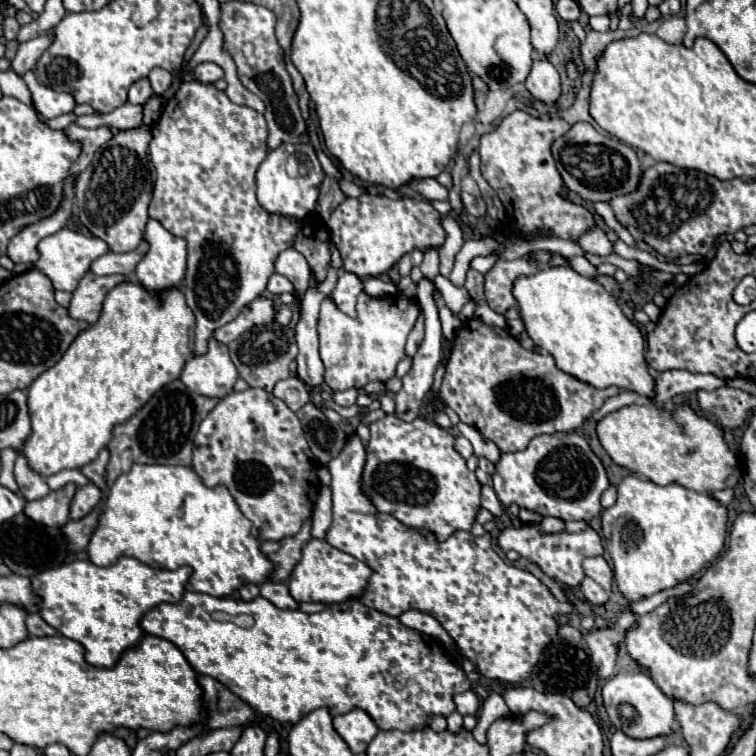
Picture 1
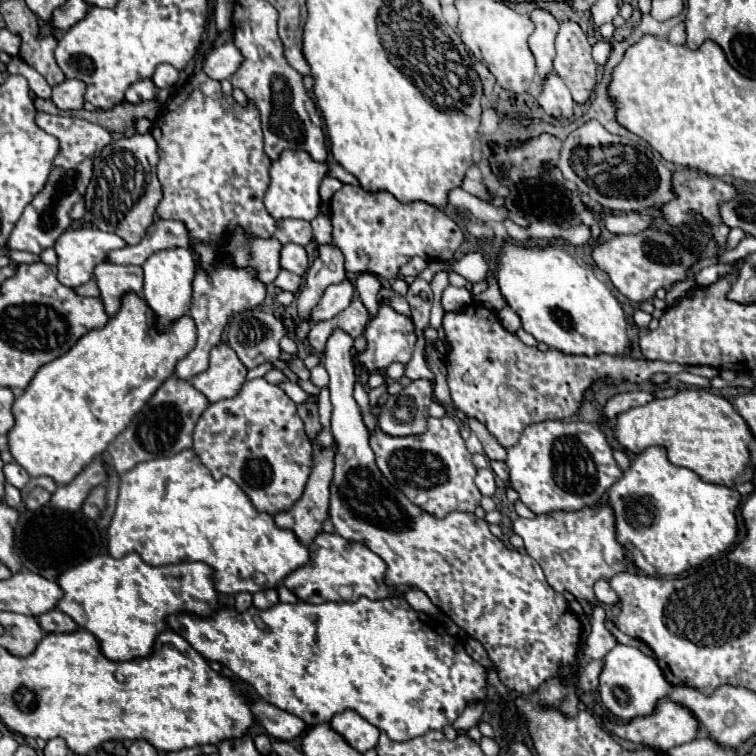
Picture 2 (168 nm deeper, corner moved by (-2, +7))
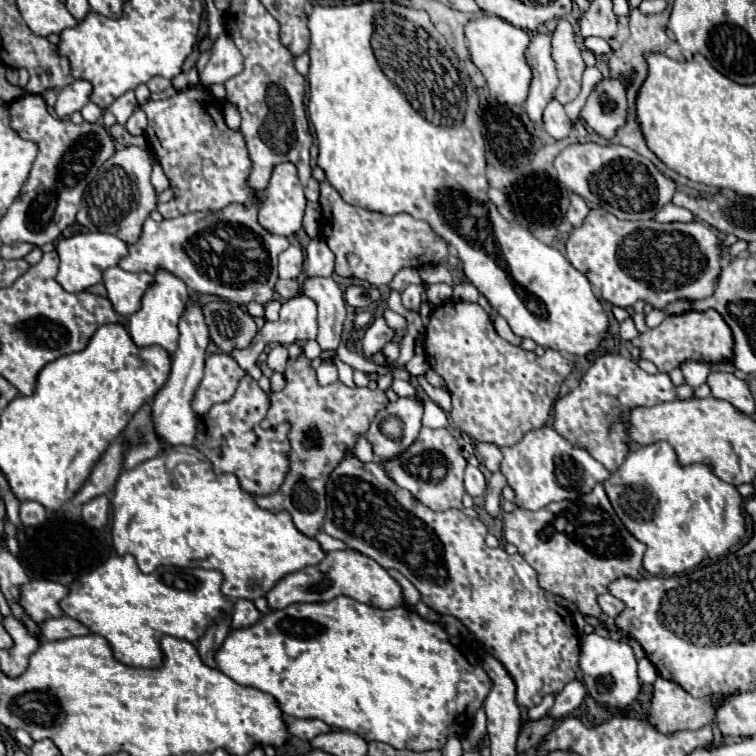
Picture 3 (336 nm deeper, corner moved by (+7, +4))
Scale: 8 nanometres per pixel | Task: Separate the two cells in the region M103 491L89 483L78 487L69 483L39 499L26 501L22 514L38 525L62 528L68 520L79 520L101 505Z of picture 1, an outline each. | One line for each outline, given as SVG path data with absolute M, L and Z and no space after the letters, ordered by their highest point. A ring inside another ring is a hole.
M69 483L39 500L26 501L22 514L38 525L62 528L70 520L70 505L77 488L76 484Z
M89 483L86 486L77 488L70 505L69 517L71 520L79 520L91 512L98 505L101 505L103 491Z

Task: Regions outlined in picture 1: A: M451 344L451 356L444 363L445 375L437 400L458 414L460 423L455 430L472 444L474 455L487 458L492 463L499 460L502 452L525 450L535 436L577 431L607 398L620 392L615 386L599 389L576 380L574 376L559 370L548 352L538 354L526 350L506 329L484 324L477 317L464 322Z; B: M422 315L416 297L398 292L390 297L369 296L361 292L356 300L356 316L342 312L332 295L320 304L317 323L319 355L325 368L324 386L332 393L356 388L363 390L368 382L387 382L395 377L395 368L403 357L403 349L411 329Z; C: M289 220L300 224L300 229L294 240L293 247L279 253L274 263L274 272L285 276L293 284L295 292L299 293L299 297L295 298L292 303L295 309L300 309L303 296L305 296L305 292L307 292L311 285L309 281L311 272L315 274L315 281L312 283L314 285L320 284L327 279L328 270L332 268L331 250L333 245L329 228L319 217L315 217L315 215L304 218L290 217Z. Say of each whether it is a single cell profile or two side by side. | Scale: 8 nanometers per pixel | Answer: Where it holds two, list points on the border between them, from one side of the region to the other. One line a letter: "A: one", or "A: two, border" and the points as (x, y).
A: two, border (460, 423), (464, 422), (474, 427), (490, 439), (501, 452)
B: one
C: two, border (292, 247), (303, 256), (312, 271)

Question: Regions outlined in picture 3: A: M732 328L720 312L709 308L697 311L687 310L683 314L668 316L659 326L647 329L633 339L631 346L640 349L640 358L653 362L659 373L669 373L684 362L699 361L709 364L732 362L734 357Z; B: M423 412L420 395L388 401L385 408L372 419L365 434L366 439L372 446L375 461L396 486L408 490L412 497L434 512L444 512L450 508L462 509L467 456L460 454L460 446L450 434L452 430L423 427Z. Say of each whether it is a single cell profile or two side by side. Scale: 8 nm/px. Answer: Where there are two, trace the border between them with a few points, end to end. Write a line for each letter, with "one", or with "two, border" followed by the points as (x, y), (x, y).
A: one
B: two, border (422, 426), (418, 435), (406, 449), (394, 457), (379, 463)

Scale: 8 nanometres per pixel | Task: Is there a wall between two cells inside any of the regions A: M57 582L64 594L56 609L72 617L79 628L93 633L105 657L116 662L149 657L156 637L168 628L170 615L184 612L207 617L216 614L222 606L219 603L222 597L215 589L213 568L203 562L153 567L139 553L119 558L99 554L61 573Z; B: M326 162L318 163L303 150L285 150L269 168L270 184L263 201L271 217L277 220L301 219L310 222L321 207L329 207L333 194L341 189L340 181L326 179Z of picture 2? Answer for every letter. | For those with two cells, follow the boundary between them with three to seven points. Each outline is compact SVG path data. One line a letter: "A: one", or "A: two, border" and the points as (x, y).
A: one
B: two, border (325, 179), (318, 188), (321, 206)

